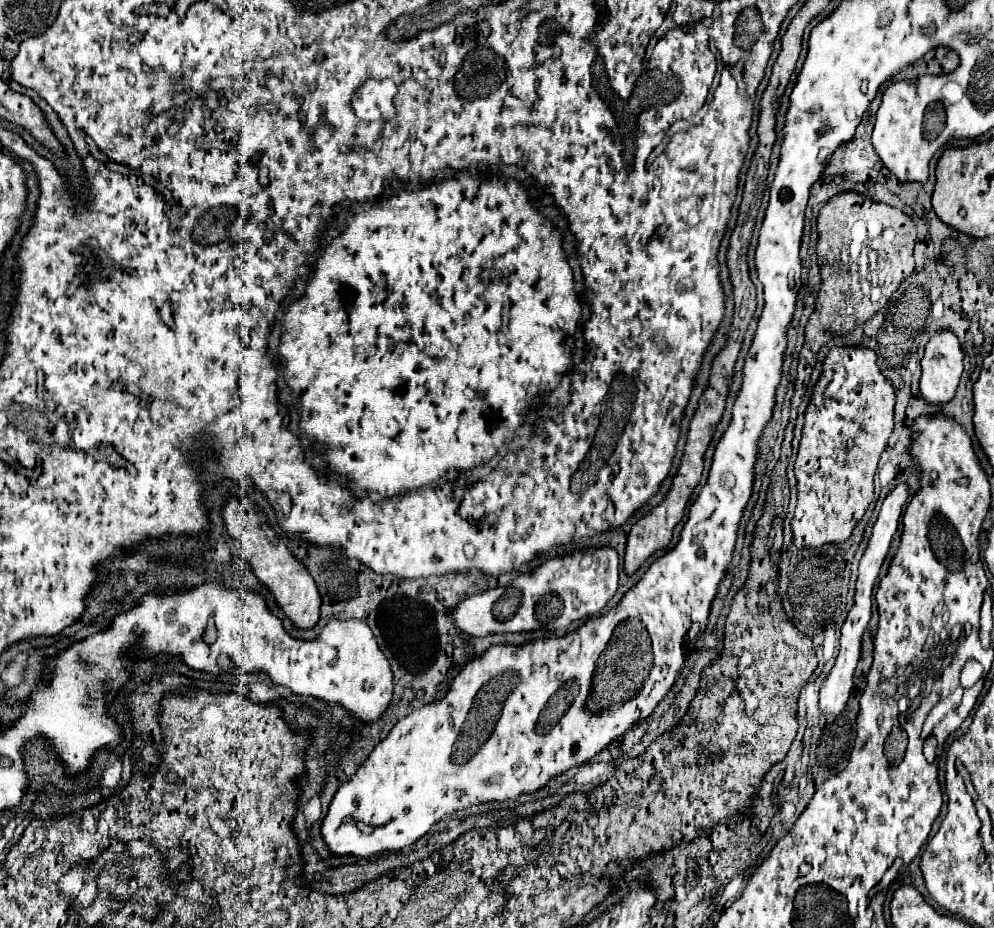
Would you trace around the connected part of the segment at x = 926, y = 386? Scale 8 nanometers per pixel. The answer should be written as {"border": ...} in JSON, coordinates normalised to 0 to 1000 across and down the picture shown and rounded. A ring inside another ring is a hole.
{"border":[[[957,356],[943,358],[933,375],[927,390],[927,427],[935,435],[953,435],[959,431],[969,403],[969,377],[963,362]]]}

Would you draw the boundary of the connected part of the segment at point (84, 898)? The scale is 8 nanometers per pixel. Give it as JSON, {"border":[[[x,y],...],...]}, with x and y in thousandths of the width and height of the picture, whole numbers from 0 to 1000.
{"border":[[[98,946],[96,948],[88,948],[86,953],[84,953],[84,959],[81,959],[81,963],[79,963],[79,970],[73,974],[73,978],[71,978],[71,983],[77,983],[79,978],[90,978],[92,976],[92,972],[96,970],[96,966],[98,966]]]}

